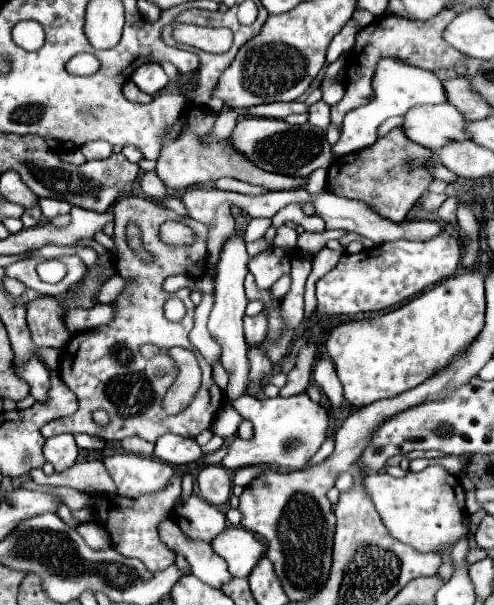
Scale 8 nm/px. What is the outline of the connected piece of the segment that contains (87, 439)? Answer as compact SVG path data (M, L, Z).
M75 434L74 438L80 449L104 449L104 445L106 445L102 439L86 434Z

